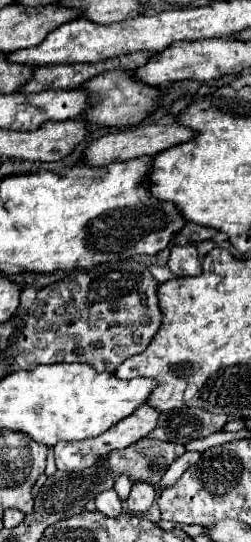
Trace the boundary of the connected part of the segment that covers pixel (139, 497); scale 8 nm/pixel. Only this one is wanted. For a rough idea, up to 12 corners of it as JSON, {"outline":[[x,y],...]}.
{"outline":[[136,482],[128,500],[132,514],[148,512],[154,502],[154,486]]}

